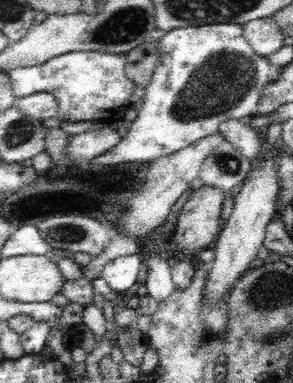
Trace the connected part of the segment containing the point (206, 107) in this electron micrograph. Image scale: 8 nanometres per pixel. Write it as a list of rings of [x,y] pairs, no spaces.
[[[215,23],[188,26],[168,31],[156,42],[160,61],[156,63],[151,82],[145,87],[143,102],[129,132],[110,151],[93,161],[98,165],[116,165],[124,162],[151,162],[164,154],[188,147],[191,143],[219,131],[219,125],[227,119],[250,119],[257,114],[258,100],[265,85],[274,77],[274,69],[268,59],[256,56],[246,37],[243,26],[236,23]]]

